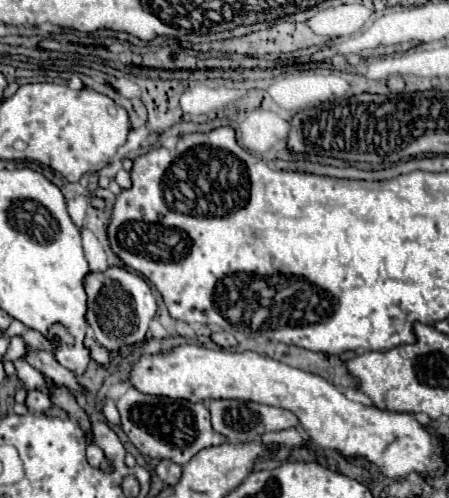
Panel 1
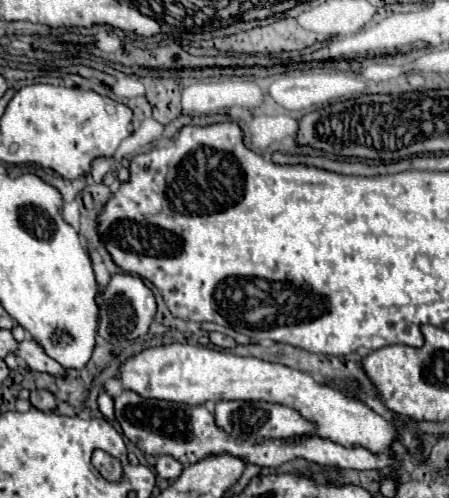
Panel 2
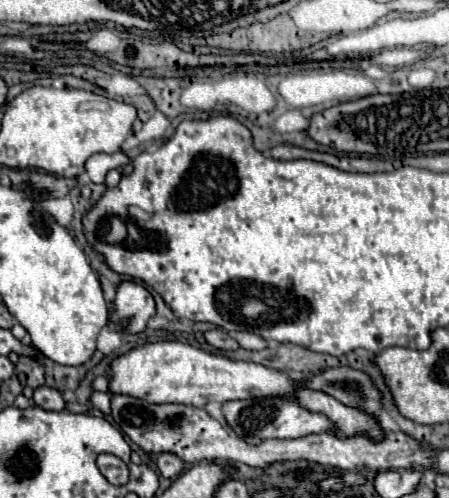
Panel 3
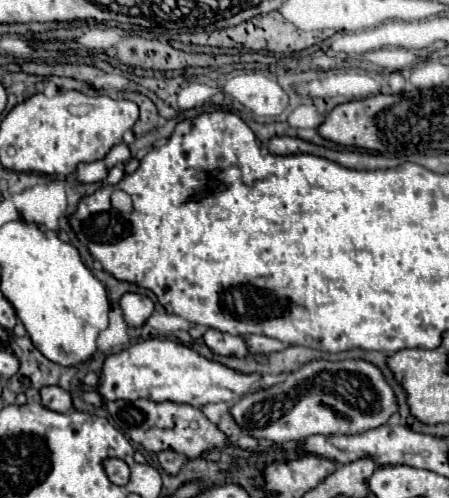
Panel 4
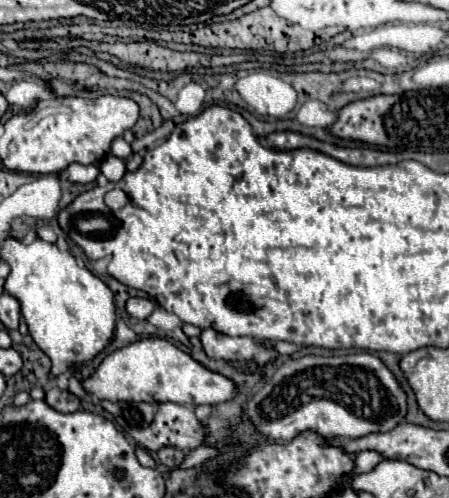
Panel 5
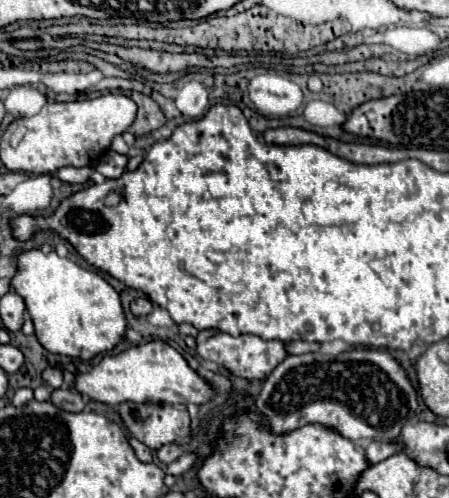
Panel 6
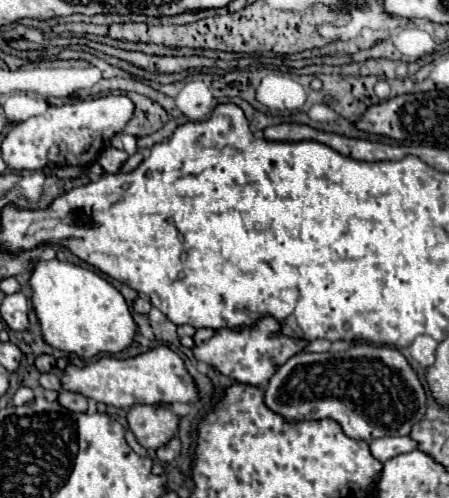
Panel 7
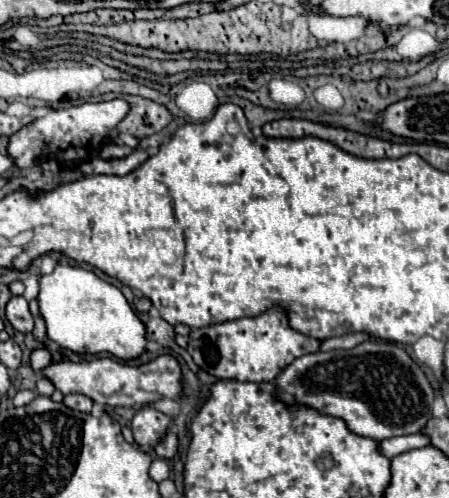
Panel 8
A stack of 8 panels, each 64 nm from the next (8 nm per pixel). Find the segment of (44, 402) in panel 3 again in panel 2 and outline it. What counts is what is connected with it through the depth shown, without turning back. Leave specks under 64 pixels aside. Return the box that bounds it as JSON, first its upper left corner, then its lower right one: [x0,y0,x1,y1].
[30,390,56,412]

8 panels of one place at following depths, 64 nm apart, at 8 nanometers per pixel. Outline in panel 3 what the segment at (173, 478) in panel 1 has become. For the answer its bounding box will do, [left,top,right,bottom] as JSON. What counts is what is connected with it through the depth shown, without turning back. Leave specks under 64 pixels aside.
[156,452,184,480]

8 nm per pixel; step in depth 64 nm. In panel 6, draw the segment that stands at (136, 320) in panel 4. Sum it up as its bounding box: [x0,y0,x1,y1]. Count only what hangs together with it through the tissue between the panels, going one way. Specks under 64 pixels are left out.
[130,298,152,316]

